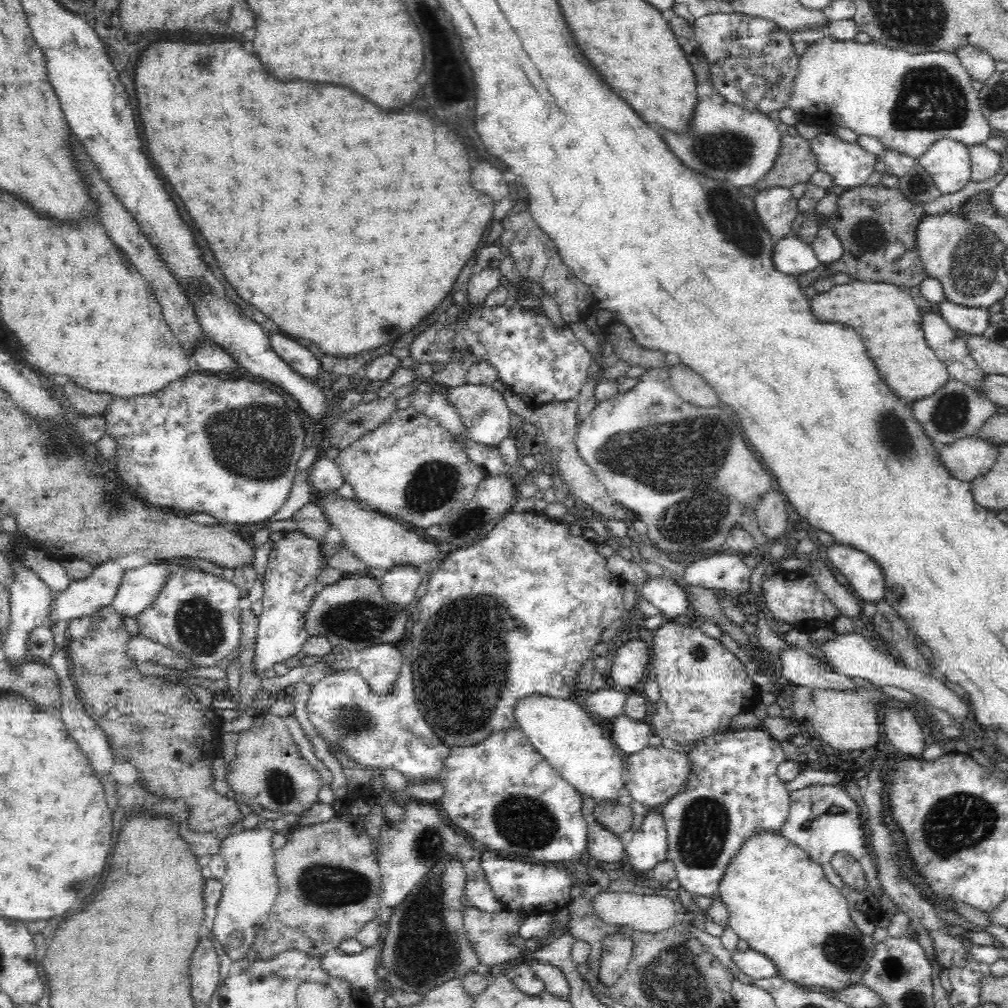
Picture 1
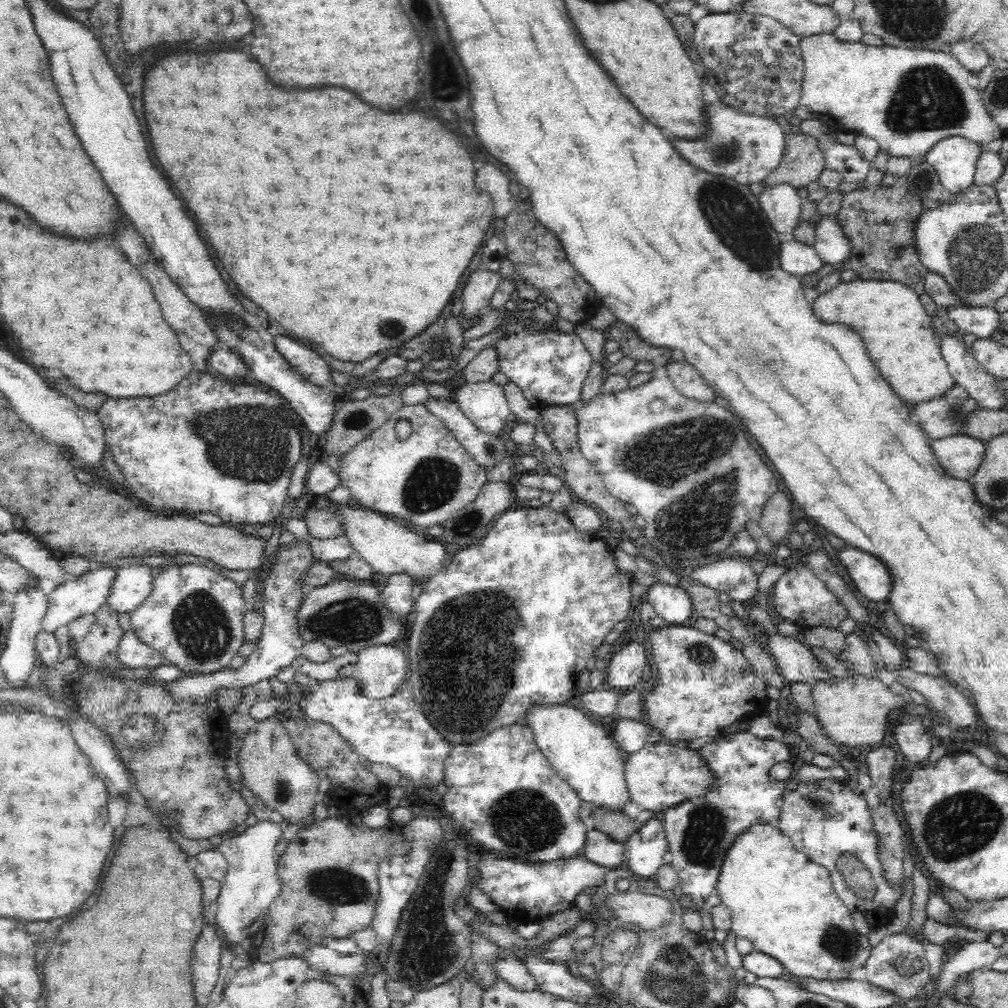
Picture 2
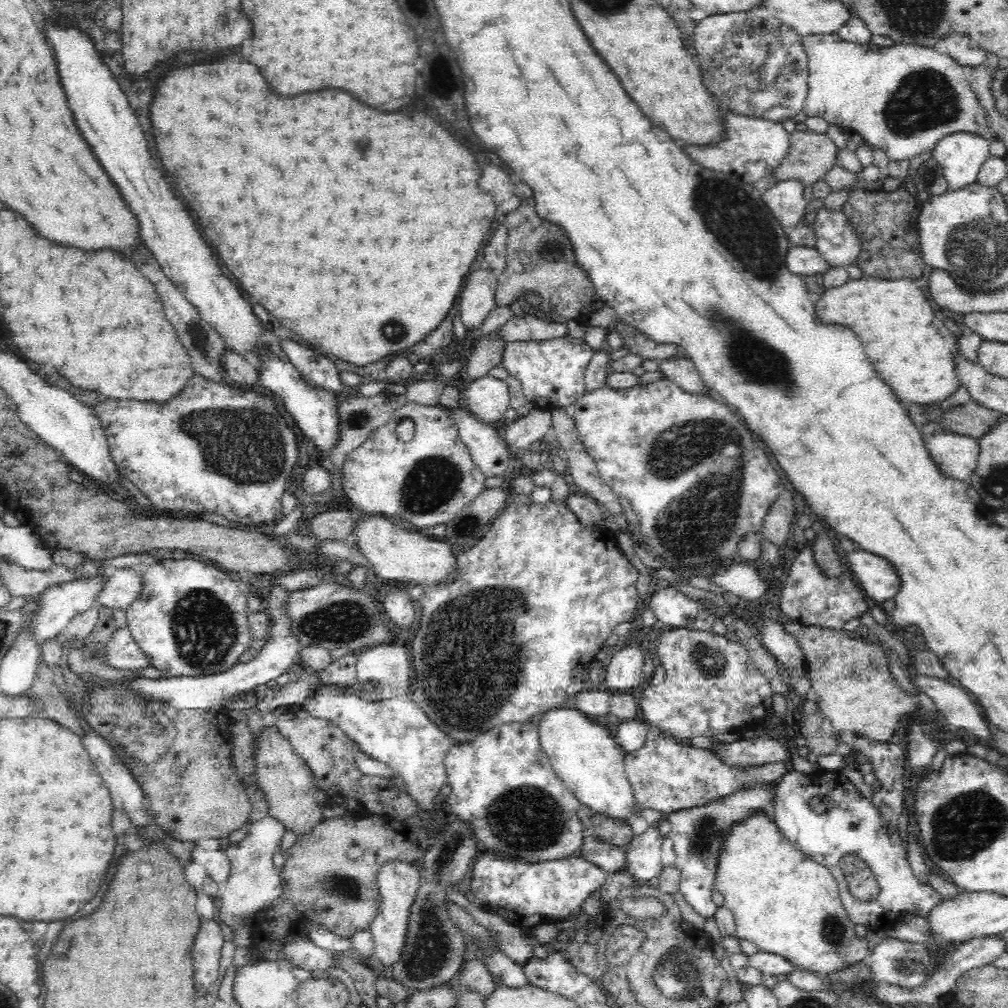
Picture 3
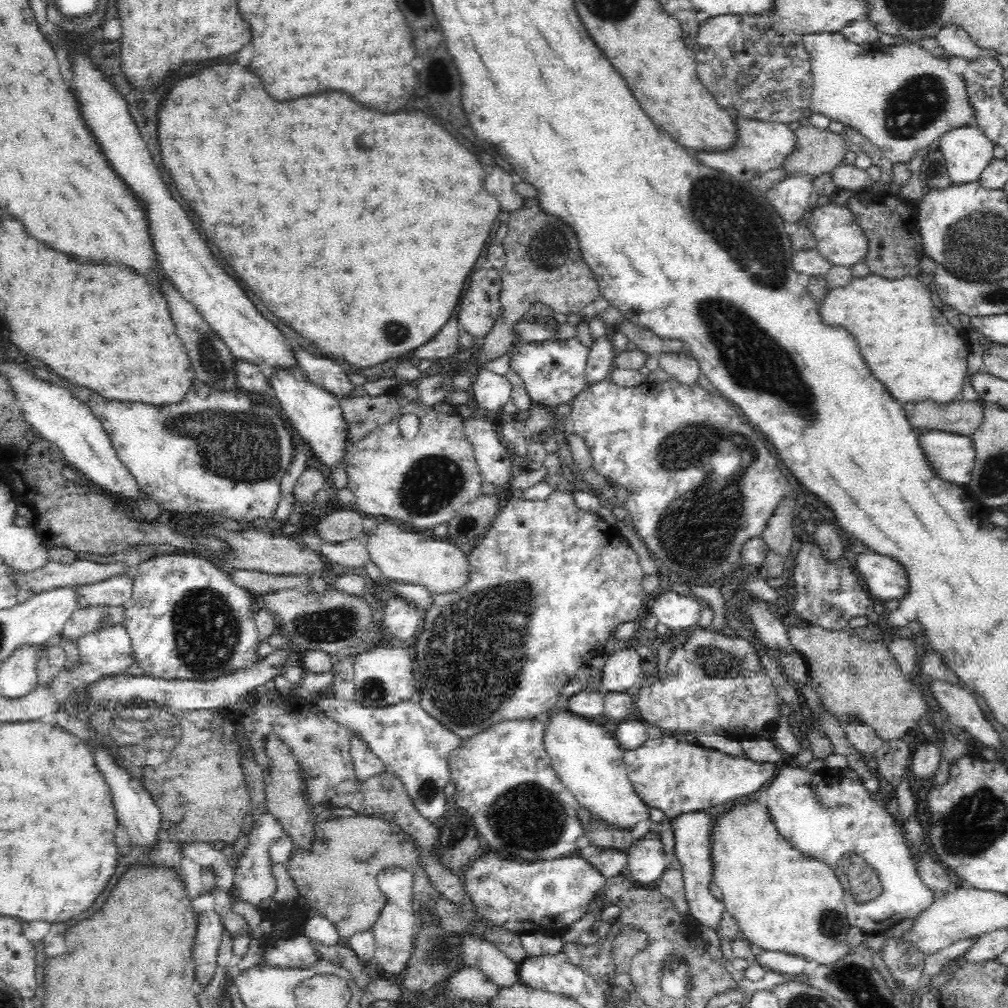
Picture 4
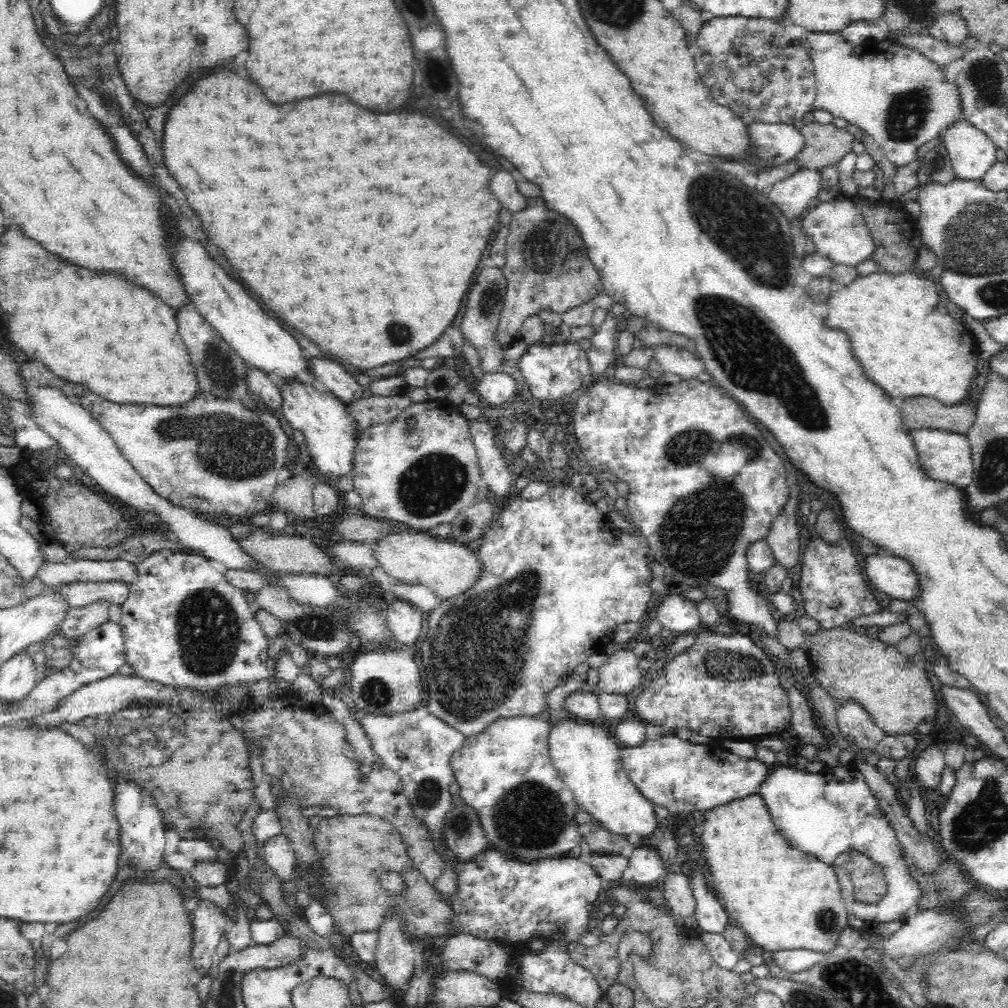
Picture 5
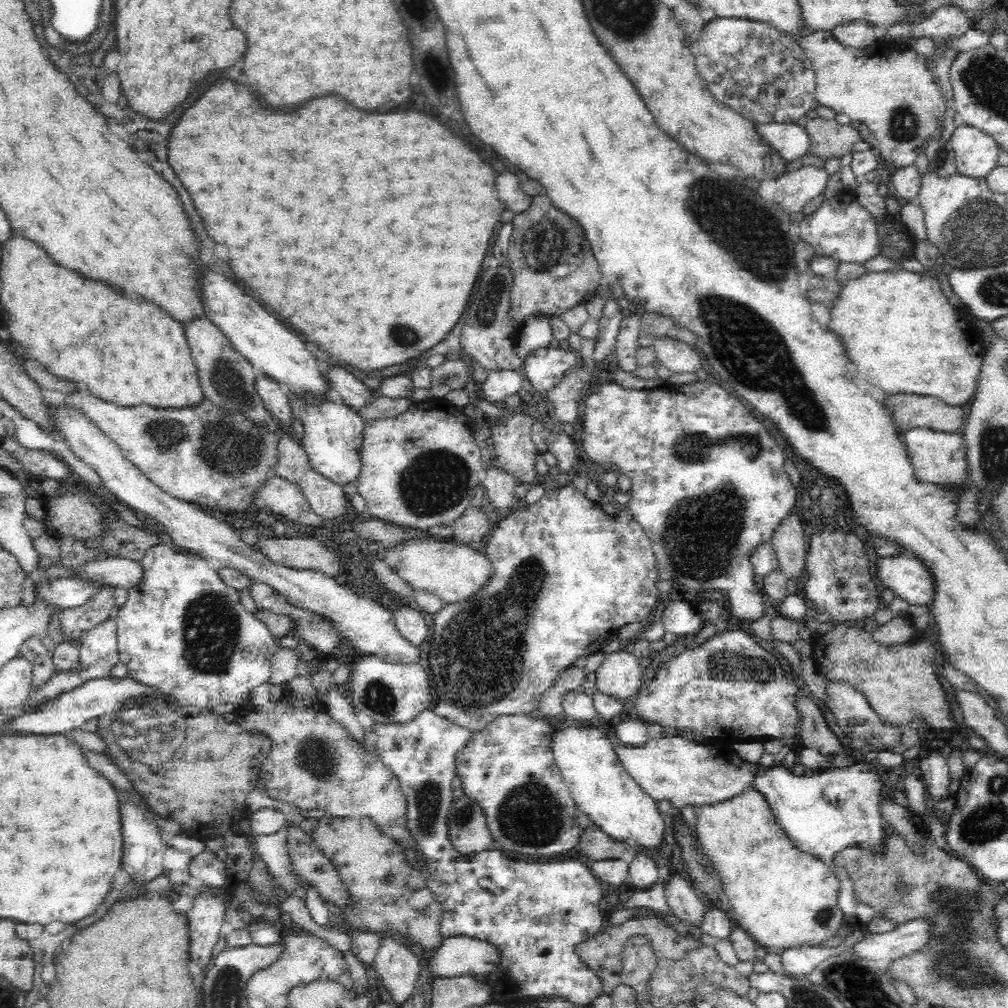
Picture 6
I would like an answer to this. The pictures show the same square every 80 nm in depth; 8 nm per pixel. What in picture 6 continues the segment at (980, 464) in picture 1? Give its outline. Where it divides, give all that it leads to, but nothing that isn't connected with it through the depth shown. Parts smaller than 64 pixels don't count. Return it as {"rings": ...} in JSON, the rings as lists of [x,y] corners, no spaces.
{"rings":[[[914,427],[901,434],[901,442],[916,482],[947,485],[959,493],[965,488],[968,483],[968,466],[966,446],[960,432],[946,433]]]}

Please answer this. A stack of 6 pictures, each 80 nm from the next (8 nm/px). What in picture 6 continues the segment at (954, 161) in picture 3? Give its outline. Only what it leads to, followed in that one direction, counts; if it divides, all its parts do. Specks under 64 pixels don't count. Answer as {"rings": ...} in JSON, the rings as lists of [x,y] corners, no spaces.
{"rings":[[[958,123],[950,136],[956,153],[957,171],[972,178],[984,178],[995,170],[1002,148],[991,136],[977,128]]]}

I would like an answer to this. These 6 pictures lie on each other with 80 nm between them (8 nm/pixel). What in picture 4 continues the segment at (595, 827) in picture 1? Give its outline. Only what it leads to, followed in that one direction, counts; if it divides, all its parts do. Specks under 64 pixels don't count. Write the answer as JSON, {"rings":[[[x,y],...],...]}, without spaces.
{"rings":[[[590,844],[583,850],[578,850],[578,855],[590,865],[599,870],[604,879],[620,878],[626,873],[627,854],[623,851],[610,851],[598,849]]]}

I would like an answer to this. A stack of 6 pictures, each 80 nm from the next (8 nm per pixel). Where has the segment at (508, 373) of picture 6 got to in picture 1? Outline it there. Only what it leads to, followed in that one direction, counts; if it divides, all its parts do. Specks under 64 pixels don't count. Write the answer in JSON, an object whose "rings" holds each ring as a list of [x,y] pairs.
{"rings":[[[465,384],[451,388],[446,395],[447,400],[456,408],[465,425],[470,430],[469,438],[473,443],[487,446],[498,446],[504,439],[512,435],[510,427],[511,411],[503,398],[503,394],[493,386]]]}

